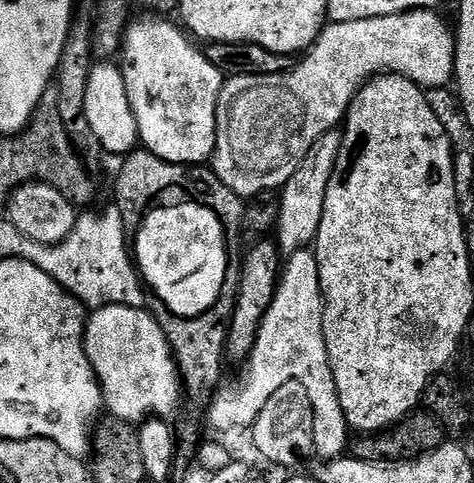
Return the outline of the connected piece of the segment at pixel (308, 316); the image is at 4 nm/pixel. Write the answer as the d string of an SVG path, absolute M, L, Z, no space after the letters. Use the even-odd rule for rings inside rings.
M301 249L287 256L280 273L280 283L274 293L274 301L258 329L252 354L247 356L244 372L237 383L221 386L207 404L208 423L216 431L240 431L251 428L266 401L282 385L298 381L306 393L310 393L312 408L316 414L316 455L321 460L338 459L349 450L350 428L342 401L338 397L338 385L334 385L334 373L326 353L324 336L324 294L320 280L320 266L316 252Z

